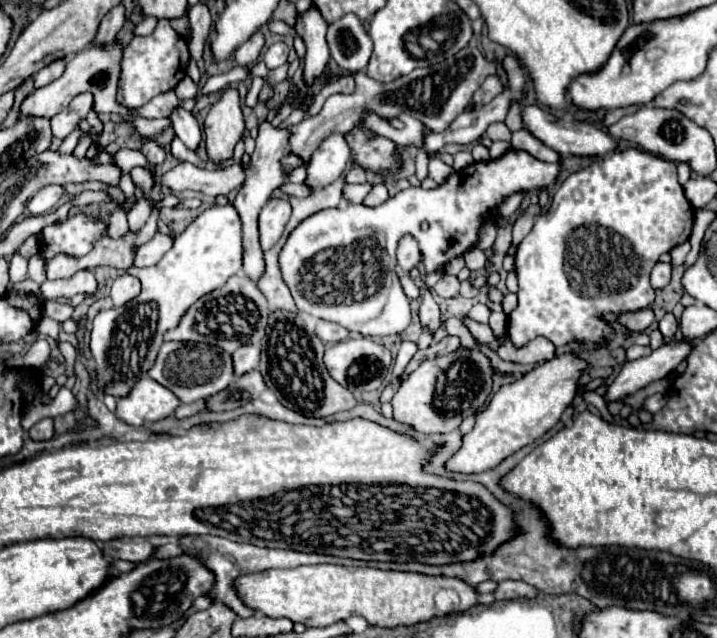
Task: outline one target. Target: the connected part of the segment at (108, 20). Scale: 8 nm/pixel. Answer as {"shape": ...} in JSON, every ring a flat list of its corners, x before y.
{"shape":[[116,5,114,9,110,9,110,13,104,15,100,29,98,29,98,35,96,35,96,43,112,43,124,23,126,23,124,5]]}

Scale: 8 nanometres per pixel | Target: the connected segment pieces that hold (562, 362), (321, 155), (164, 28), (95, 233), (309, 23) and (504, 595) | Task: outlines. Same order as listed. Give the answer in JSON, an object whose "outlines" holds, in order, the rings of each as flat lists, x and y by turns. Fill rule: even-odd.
{"outlines":[[[566,351,530,369,520,379,502,385,500,391,494,393,490,405,478,413,476,425,470,433,464,435,460,451,446,463,448,469,456,473,488,471,494,469,508,455,540,439,558,423,562,411,572,403,578,391,578,379,586,369,588,363,584,359,580,359,572,351]],[[332,133,322,141,322,145,312,153,308,167,308,185,314,189,322,189,340,177,346,163,350,159,350,147,346,143,346,135]],[[160,19,152,35,134,37,126,45,122,59,122,75,118,83,118,103,126,109,140,109,152,97,174,89,186,75,188,61,190,61,190,53,186,39,182,37,182,53,180,53,180,35,170,27,166,19],[180,55,182,55,182,65,180,65]],[[76,213,62,225,48,225,42,229,42,255,50,261,56,253,70,253,74,257,86,255,94,241,102,235,104,223,100,219,90,219,84,213]],[[310,7,306,13,298,15,298,21,294,25,296,33,306,43,306,55,304,55,304,85,310,89,316,79,320,79,326,73,326,65,330,61,330,49,326,45,326,21,318,13,316,7]],[[500,581,498,587,496,587,496,591,494,591,496,601,518,599,518,597,536,597,536,595,540,595,540,591,534,589,534,587,530,587,524,581]]]}

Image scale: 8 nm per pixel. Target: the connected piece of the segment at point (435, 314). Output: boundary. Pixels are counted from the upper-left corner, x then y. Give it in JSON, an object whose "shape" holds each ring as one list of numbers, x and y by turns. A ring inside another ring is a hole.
{"shape":[[428,293,424,295,424,299,420,301,420,321,424,327,430,327,432,331,436,331,440,327,440,309,434,301,428,301]]}

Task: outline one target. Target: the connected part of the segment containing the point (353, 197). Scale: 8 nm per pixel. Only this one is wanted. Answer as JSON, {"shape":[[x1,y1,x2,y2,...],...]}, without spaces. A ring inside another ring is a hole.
{"shape":[[360,183,360,185,344,185,344,199,350,203,362,203,364,197,370,193,374,185,372,183]]}

